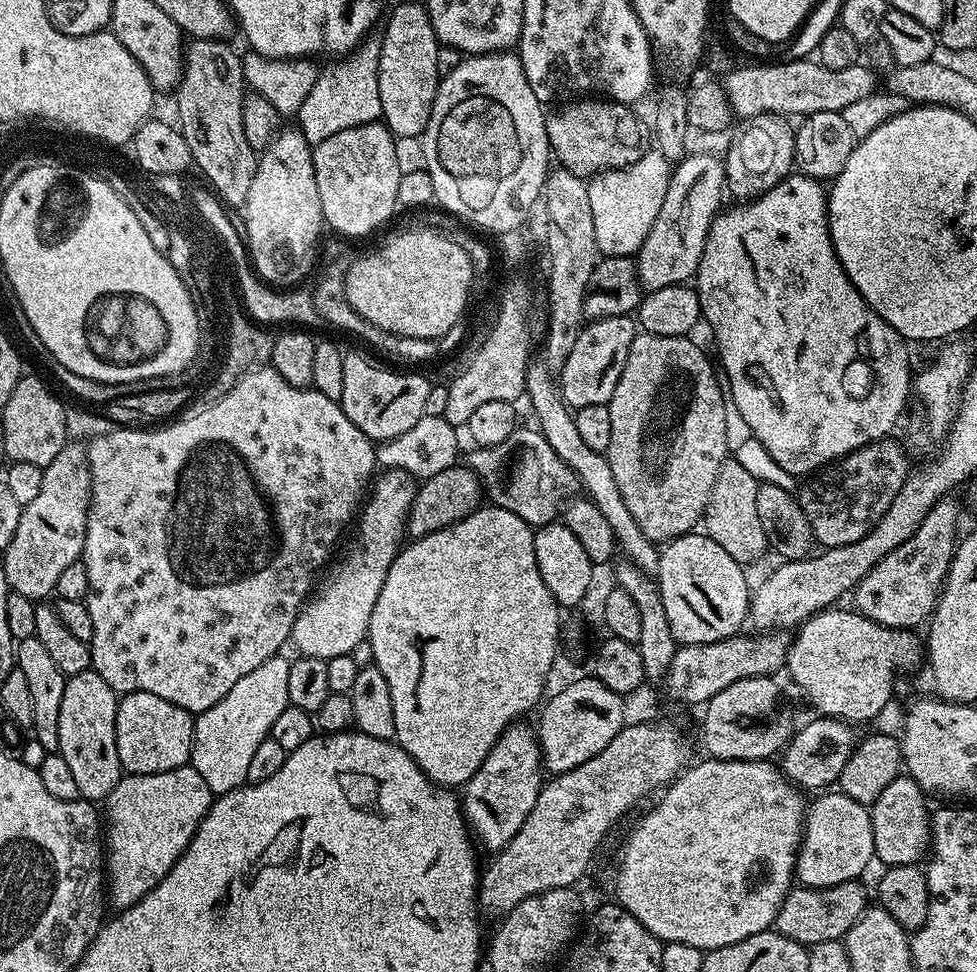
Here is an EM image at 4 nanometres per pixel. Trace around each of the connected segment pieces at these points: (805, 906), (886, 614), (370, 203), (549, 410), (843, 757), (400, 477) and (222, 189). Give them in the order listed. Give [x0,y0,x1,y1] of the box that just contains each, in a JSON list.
[[775,880,870,946],[854,498,960,629],[313,122,402,238],[524,362,661,577],[778,715,858,790],[290,468,417,660],[174,40,257,209]]

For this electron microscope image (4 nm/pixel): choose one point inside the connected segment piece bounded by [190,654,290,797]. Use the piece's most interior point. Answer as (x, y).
(224, 739)

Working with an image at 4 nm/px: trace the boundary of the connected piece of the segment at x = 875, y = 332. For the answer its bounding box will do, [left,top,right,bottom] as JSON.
[694,174,914,478]

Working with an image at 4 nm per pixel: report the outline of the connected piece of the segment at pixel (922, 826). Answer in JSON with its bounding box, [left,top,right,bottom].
[870,774,930,865]

